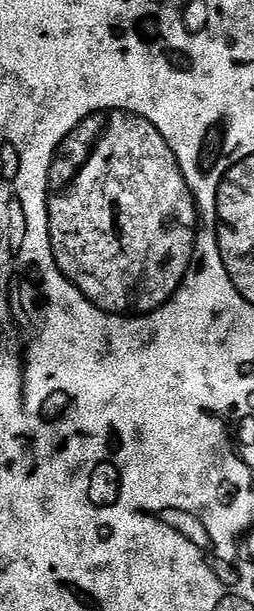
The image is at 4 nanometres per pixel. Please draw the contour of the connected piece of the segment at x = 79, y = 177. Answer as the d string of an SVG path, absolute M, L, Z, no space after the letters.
M112 109L101 113L95 113L92 117L86 117L77 128L64 139L55 162L51 164L52 182L71 181L71 186L60 197L52 196L47 203L49 211L49 235L55 261L59 270L67 276L68 281L74 283L83 293L91 293L95 301L99 301L100 307L107 305L107 309L151 309L151 305L159 305L171 289L175 289L175 281L179 281L179 273L183 273L183 265L187 265L187 253L193 252L194 231L191 225L195 225L195 213L191 213L191 204L195 196L191 194L189 187L183 186L181 167L177 159L171 158L167 153L167 145L159 141L159 133L151 129L151 125L143 125L143 117L129 115L122 109Z

